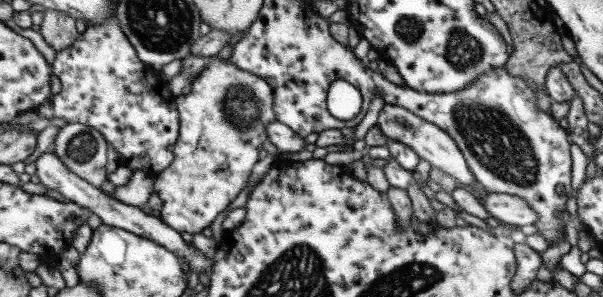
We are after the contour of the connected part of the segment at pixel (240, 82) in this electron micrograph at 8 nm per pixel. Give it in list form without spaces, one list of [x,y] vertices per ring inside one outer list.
[[[215,55],[191,85],[189,94],[176,98],[181,126],[174,145],[175,159],[154,177],[153,193],[158,194],[164,204],[159,210],[161,221],[176,232],[194,235],[210,227],[247,186],[252,168],[259,161],[262,144],[268,140],[267,127],[277,119],[272,86],[264,78],[237,68],[230,59],[220,60]]]

